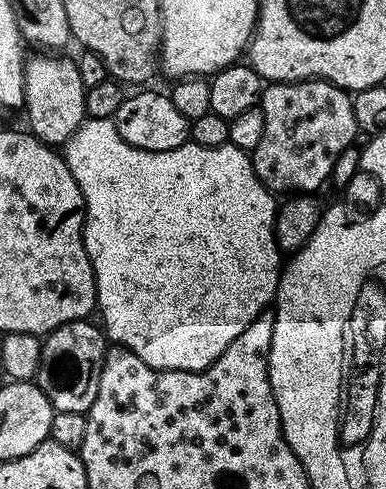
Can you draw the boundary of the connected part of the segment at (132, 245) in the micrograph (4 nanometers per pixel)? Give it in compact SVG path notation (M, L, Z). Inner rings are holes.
M87 118L71 134L71 138L63 146L65 164L75 174L75 182L79 182L79 190L85 199L85 249L91 258L91 266L95 274L97 287L97 306L103 312L106 323L103 329L106 337L114 345L131 350L147 362L147 366L163 372L179 370L180 372L201 372L210 368L221 357L223 350L255 322L261 313L276 301L277 287L281 281L283 253L275 238L275 218L279 207L274 193L259 182L255 174L252 155L239 150L234 144L208 148L192 142L186 142L175 150L159 150L148 152L131 146L119 134L116 123L112 119L96 120Z

